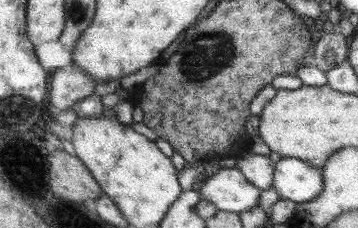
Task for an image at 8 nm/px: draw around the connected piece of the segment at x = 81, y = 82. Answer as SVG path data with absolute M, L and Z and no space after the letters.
M77 65L57 69L51 82L49 104L53 112L71 109L77 102L94 94L96 82Z

